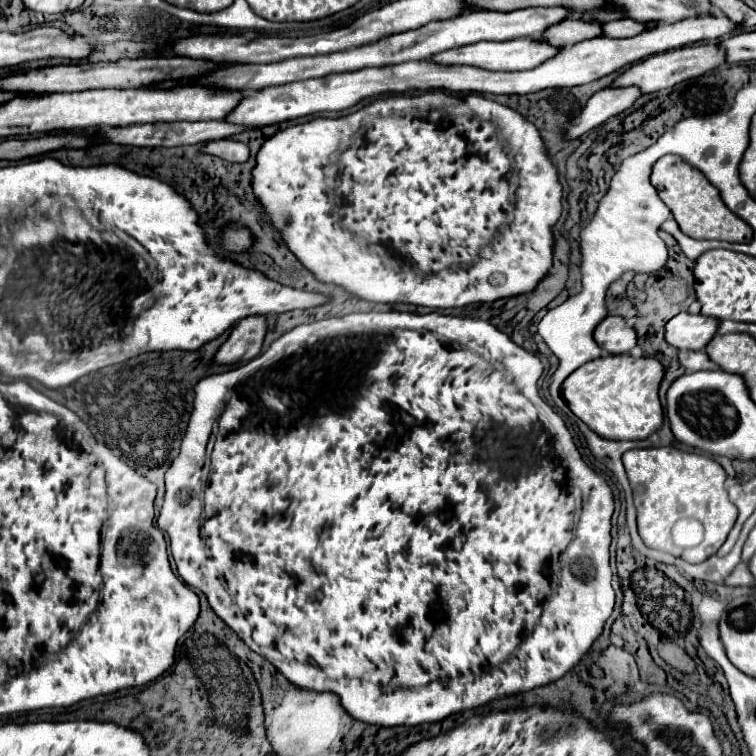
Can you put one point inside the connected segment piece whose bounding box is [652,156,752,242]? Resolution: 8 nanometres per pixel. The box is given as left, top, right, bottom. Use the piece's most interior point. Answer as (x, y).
(697, 206)

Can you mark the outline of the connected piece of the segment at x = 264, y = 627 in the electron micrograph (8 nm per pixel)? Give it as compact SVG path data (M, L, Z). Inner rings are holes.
M370 312L370 314L350 314L344 318L328 318L312 324L302 324L278 338L264 354L256 356L254 360L230 368L220 374L210 374L202 378L194 386L194 410L190 416L190 424L186 430L186 436L182 440L180 454L172 462L172 466L166 472L166 496L164 506L160 510L158 528L164 530L170 536L170 552L176 562L176 570L180 578L206 594L212 610L238 634L238 638L248 644L254 652L260 652L266 660L270 660L292 684L308 690L330 690L334 692L346 712L366 724L376 726L420 726L420 724L432 724L442 722L452 714L458 714L462 710L476 710L478 706L486 706L498 698L516 696L522 692L530 692L538 686L546 686L550 682L560 680L568 670L572 670L580 658L588 652L592 642L602 634L602 628L612 614L614 608L614 590L610 584L612 572L608 566L610 554L610 518L614 512L614 498L612 490L606 484L606 480L588 466L572 440L572 434L564 426L562 418L540 398L538 394L538 378L542 374L542 362L538 356L526 352L518 344L514 344L504 332L500 332L496 326L492 326L486 320L478 318L464 318L464 316L446 316L438 312L430 314L416 314L416 312ZM342 322L352 322L350 328L342 328ZM218 422L218 436L214 442L214 450L210 454L210 468L206 466L206 444L212 434L212 426ZM550 562L560 562L560 580L554 584L544 574L546 568L550 568Z

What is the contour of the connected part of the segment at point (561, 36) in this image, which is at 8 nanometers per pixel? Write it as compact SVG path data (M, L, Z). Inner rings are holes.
M564 20L558 24L548 26L542 34L540 40L544 40L546 44L554 46L554 48L564 48L564 46L572 46L576 42L588 40L588 38L596 38L600 34L600 24L584 24L584 22L574 22L574 20Z

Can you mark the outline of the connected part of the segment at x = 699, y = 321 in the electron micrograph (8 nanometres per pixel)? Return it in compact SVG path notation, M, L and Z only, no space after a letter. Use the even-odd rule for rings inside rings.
M680 312L666 324L666 342L678 350L704 350L718 330L718 320Z

